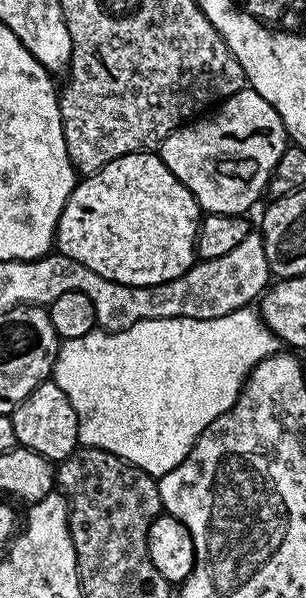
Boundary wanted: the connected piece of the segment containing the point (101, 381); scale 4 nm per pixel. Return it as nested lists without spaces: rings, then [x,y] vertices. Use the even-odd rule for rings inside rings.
[[[251,307],[239,308],[222,318],[210,318],[199,320],[198,318],[166,318],[165,320],[143,320],[134,326],[130,326],[121,332],[105,332],[94,330],[82,338],[65,340],[61,343],[60,353],[56,356],[56,365],[52,367],[52,376],[56,384],[62,386],[66,398],[70,398],[70,406],[78,414],[78,434],[80,444],[86,448],[101,448],[110,454],[118,454],[126,462],[138,466],[146,474],[154,477],[165,476],[170,470],[174,470],[190,454],[194,442],[218,418],[223,412],[229,412],[234,402],[240,397],[240,389],[243,388],[245,380],[248,379],[252,368],[258,362],[262,362],[267,356],[277,355],[278,341],[273,332],[264,325],[259,311]]]

